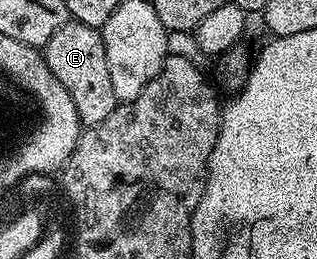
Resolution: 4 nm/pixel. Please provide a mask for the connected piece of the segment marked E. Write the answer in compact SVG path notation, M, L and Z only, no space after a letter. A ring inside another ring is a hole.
M68 19L60 31L48 39L44 54L48 67L71 96L73 110L79 113L83 126L98 125L108 119L108 115L112 115L114 106L119 102L112 91L112 79L108 76L108 55L104 55L101 29L93 29L90 25Z

